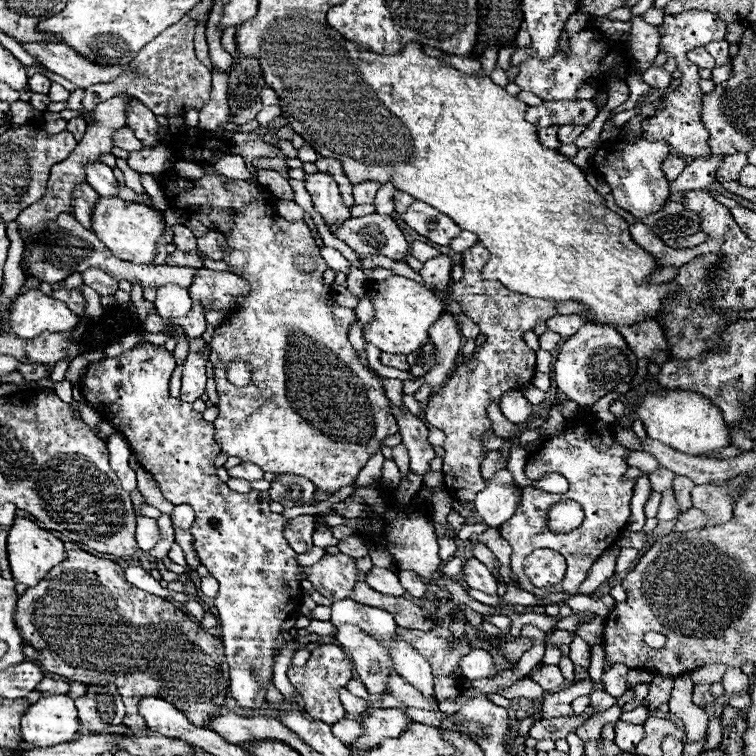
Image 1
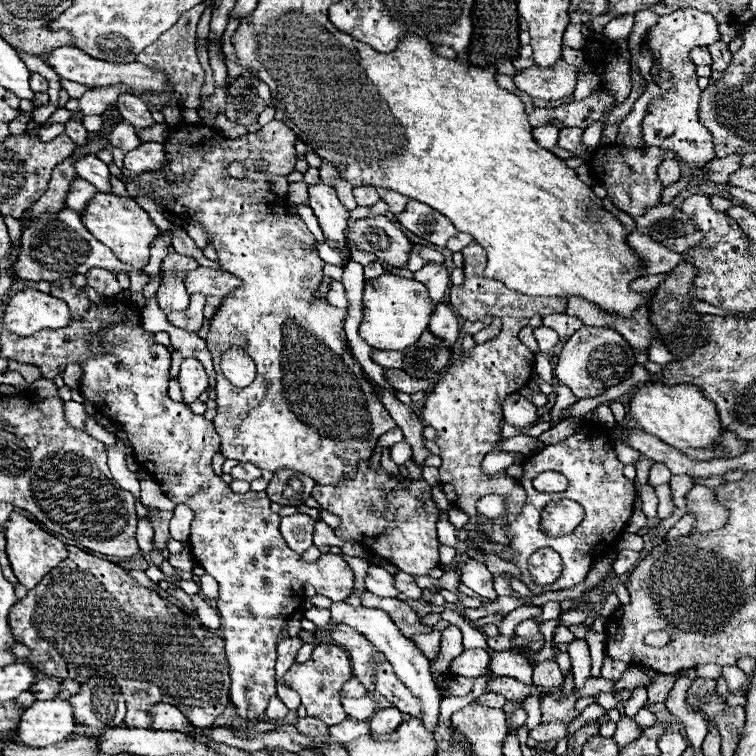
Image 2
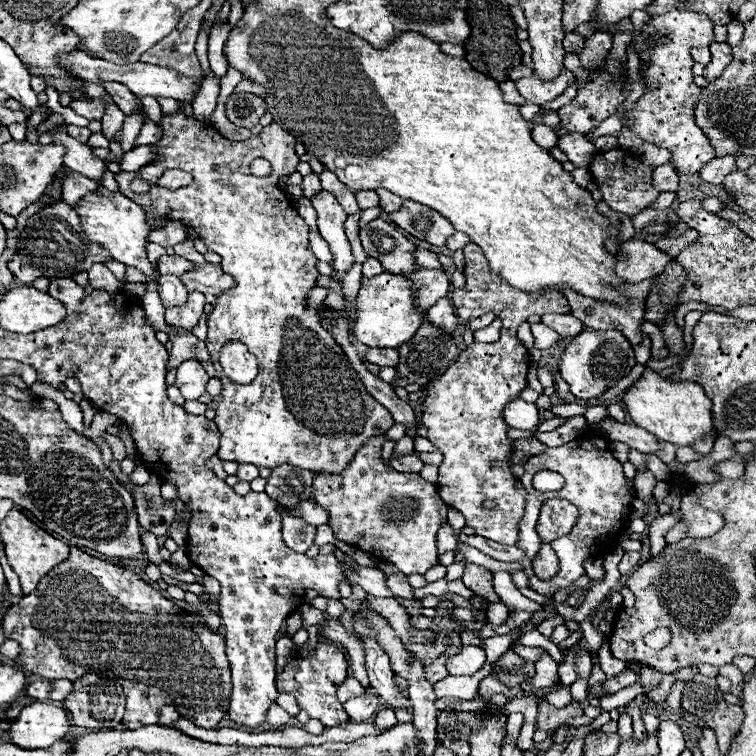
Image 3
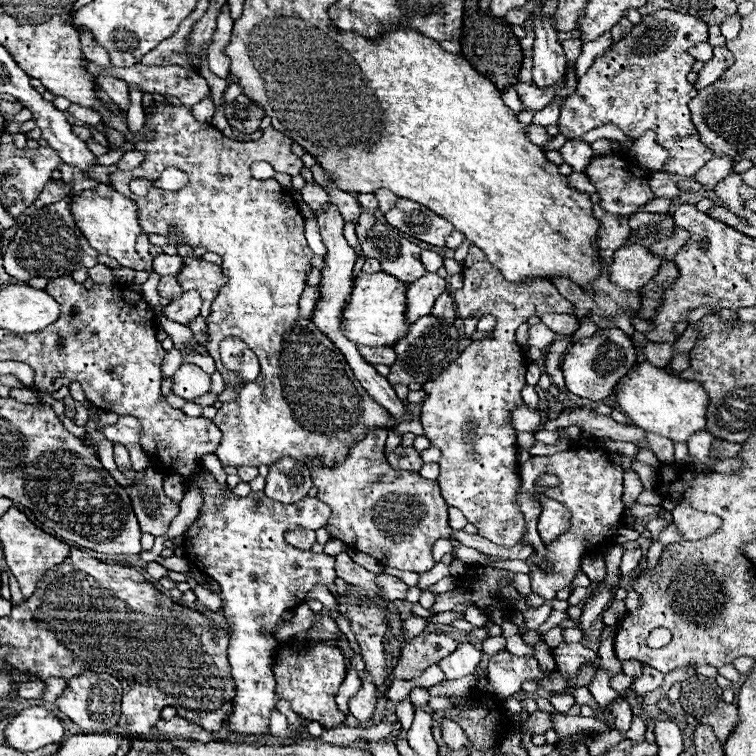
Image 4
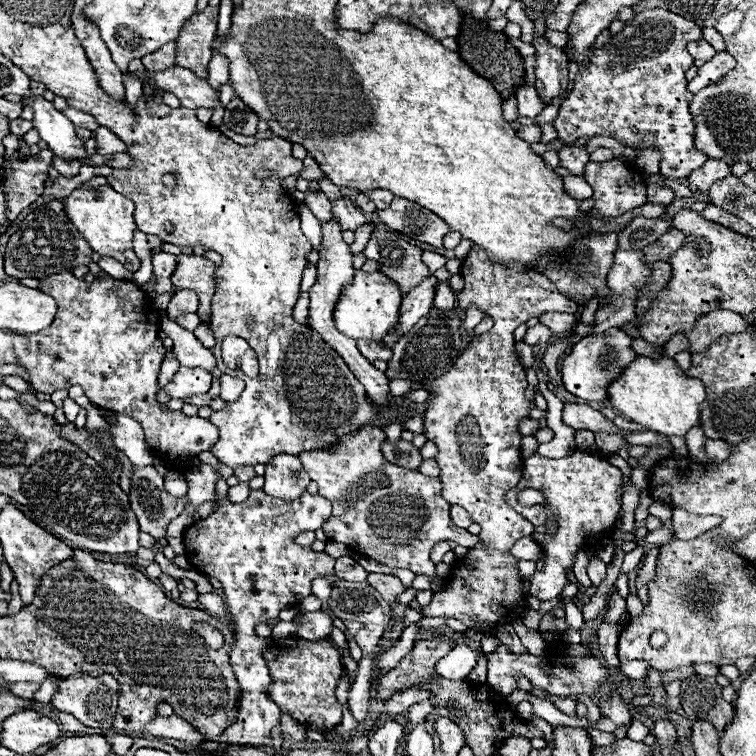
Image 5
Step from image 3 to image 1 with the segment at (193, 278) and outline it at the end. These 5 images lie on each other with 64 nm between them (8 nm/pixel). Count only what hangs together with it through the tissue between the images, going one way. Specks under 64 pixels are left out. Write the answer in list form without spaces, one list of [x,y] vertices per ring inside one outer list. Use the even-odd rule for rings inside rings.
[[[200,268],[188,288],[192,300],[200,302],[210,326],[222,326],[226,318],[238,308],[240,298],[250,294],[250,284],[232,274]]]

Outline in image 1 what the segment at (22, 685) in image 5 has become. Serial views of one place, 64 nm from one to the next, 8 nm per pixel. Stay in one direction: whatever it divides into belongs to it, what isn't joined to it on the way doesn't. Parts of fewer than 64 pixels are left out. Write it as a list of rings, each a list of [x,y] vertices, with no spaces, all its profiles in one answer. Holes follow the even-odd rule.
[[[44,678],[38,684],[38,692],[42,692],[42,696],[52,696],[52,694],[68,694],[70,684],[62,682],[62,680],[52,680],[52,678]]]

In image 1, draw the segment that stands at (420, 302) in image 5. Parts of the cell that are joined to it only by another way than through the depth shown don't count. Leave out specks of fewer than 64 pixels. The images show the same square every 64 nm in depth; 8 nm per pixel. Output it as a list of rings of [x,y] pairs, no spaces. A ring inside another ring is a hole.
[[[440,254],[440,256],[424,262],[420,276],[428,284],[432,284],[436,290],[442,290],[450,282],[450,268],[452,268],[452,258],[448,254]]]

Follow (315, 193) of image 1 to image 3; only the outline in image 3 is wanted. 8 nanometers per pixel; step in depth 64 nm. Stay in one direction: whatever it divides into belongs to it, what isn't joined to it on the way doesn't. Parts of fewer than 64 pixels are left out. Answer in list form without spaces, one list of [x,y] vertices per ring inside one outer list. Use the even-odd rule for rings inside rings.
[[[320,190],[318,194],[314,194],[312,198],[312,206],[318,212],[318,228],[322,238],[330,244],[330,250],[334,254],[334,280],[342,280],[342,276],[346,274],[346,270],[354,264],[354,256],[350,252],[350,244],[346,240],[344,234],[344,222],[348,218],[348,214],[342,210],[342,206],[338,204],[338,200],[334,198],[334,194]]]

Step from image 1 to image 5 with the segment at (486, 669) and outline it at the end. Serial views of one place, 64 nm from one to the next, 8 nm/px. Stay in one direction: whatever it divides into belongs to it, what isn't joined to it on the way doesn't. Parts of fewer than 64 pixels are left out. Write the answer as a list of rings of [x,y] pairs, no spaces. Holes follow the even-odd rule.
[[[458,644],[454,650],[450,650],[450,654],[446,654],[446,658],[442,658],[434,666],[434,670],[448,680],[466,680],[466,676],[476,666],[476,660],[478,660],[478,652],[474,652],[466,644]]]

